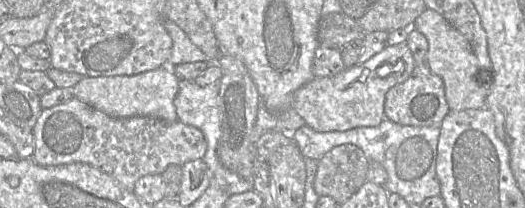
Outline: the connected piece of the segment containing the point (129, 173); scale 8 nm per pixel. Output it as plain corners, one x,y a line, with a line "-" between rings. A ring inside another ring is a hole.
75,97
64,104
42,109
33,134
32,159
36,164
86,163
111,175
129,191
133,191
139,178
161,175
170,165
183,166
202,159
207,150
202,131
179,120
169,122
151,116
110,117

